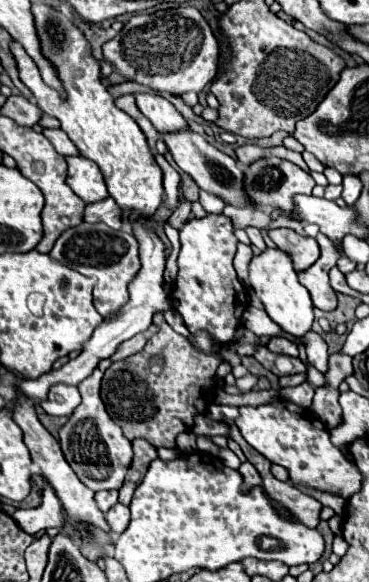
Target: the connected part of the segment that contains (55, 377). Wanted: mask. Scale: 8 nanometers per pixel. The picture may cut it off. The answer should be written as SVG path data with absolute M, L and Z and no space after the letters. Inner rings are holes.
M135 224L135 226L133 226L133 234L135 234L135 238L139 240L141 270L137 272L137 276L135 276L133 282L129 284L129 294L131 294L129 302L127 302L121 310L117 310L115 314L111 314L111 316L107 316L107 318L103 320L103 324L101 324L101 326L93 332L93 336L85 342L83 350L81 350L81 354L79 354L77 358L69 360L69 362L63 364L59 370L51 370L51 372L47 372L47 374L41 374L41 376L35 378L35 380L23 380L23 382L17 386L19 394L23 394L25 398L33 398L35 402L41 402L41 400L45 400L45 396L49 394L49 388L51 388L53 384L77 386L81 380L85 380L85 378L93 372L93 368L97 368L99 360L101 360L101 358L109 358L109 356L117 350L117 346L119 346L121 342L129 340L131 336L135 336L135 334L139 334L139 332L145 332L145 330L151 326L151 318L153 318L155 312L165 312L165 310L171 308L169 296L167 296L165 290L163 290L163 270L165 270L165 252L163 252L165 246L163 246L163 242L159 240L157 234L153 234L151 230L143 228L141 224Z

